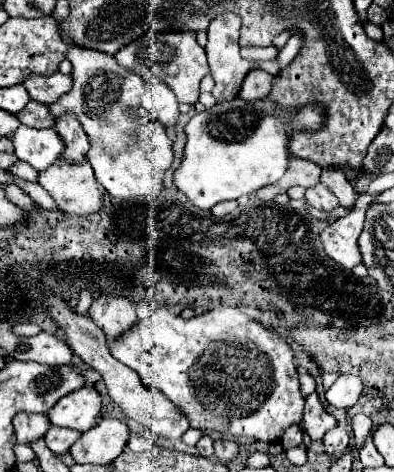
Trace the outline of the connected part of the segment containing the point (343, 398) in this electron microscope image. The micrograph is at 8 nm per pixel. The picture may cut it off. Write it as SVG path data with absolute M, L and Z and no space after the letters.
M339 375L339 379L325 391L325 399L329 405L337 409L349 409L357 403L363 391L361 379L355 375Z

